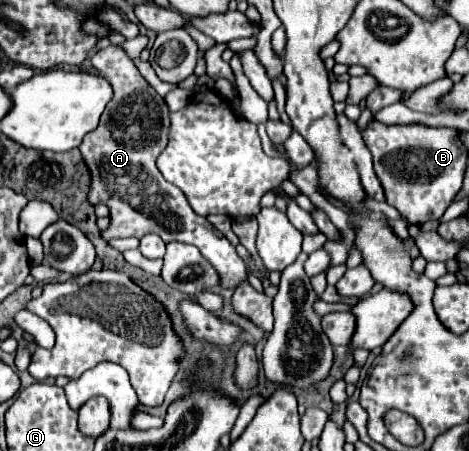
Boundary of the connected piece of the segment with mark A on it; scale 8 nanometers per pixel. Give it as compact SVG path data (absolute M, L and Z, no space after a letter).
M117 46L95 52L91 56L91 64L113 86L113 100L105 106L99 126L89 132L79 146L91 176L87 202L93 206L105 204L109 208L111 222L105 236L111 240L157 234L165 242L175 240L193 244L213 264L213 268L217 268L221 274L221 286L235 288L247 278L245 262L239 258L229 240L207 222L207 218L193 212L185 194L177 186L169 184L155 164L169 142L169 108L165 100Z

